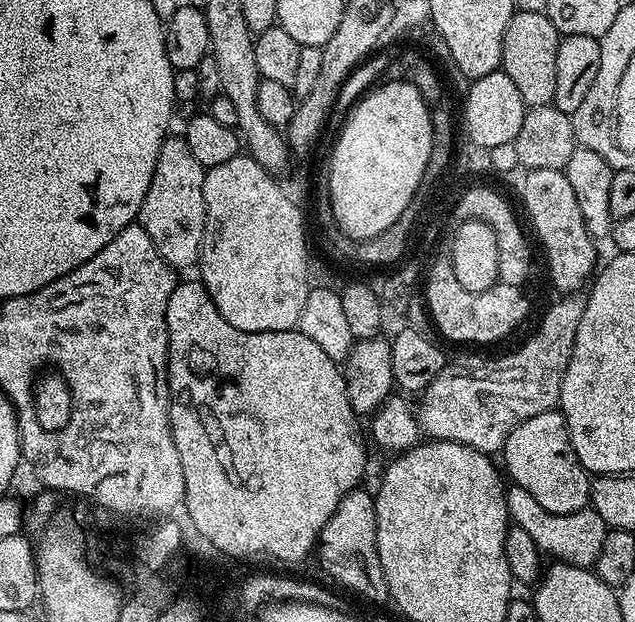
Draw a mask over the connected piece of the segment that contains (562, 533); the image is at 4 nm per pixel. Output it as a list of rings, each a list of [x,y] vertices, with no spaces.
[[[521,499],[521,502],[512,510],[511,521],[513,525],[523,527],[523,531],[527,531],[531,539],[535,539],[542,554],[549,556],[550,553],[554,562],[563,565],[593,569],[603,551],[607,526],[604,519],[591,507],[567,515],[555,515],[547,511],[547,507],[539,507],[539,503]]]

